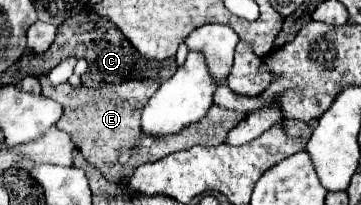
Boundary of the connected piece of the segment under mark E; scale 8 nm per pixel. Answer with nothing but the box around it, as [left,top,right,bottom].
[41,76,245,184]

